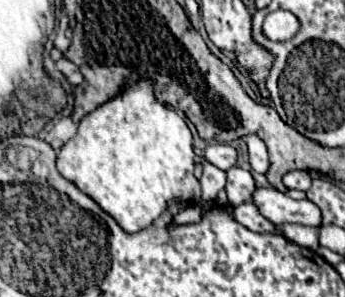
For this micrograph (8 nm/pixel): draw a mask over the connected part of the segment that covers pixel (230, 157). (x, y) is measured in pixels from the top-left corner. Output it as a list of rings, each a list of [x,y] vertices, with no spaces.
[[[213,143],[205,149],[205,159],[213,165],[217,165],[219,169],[227,171],[229,167],[237,165],[237,149],[227,145],[227,143]]]

